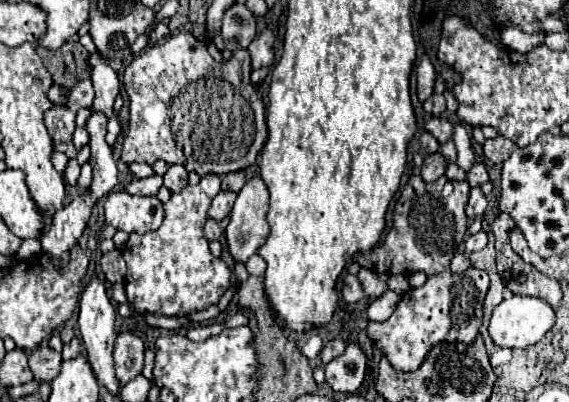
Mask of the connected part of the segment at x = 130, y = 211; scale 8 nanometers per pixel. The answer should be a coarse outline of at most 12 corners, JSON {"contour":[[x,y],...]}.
{"contour":[[106,197],[106,223],[124,233],[162,225],[158,197]]}

